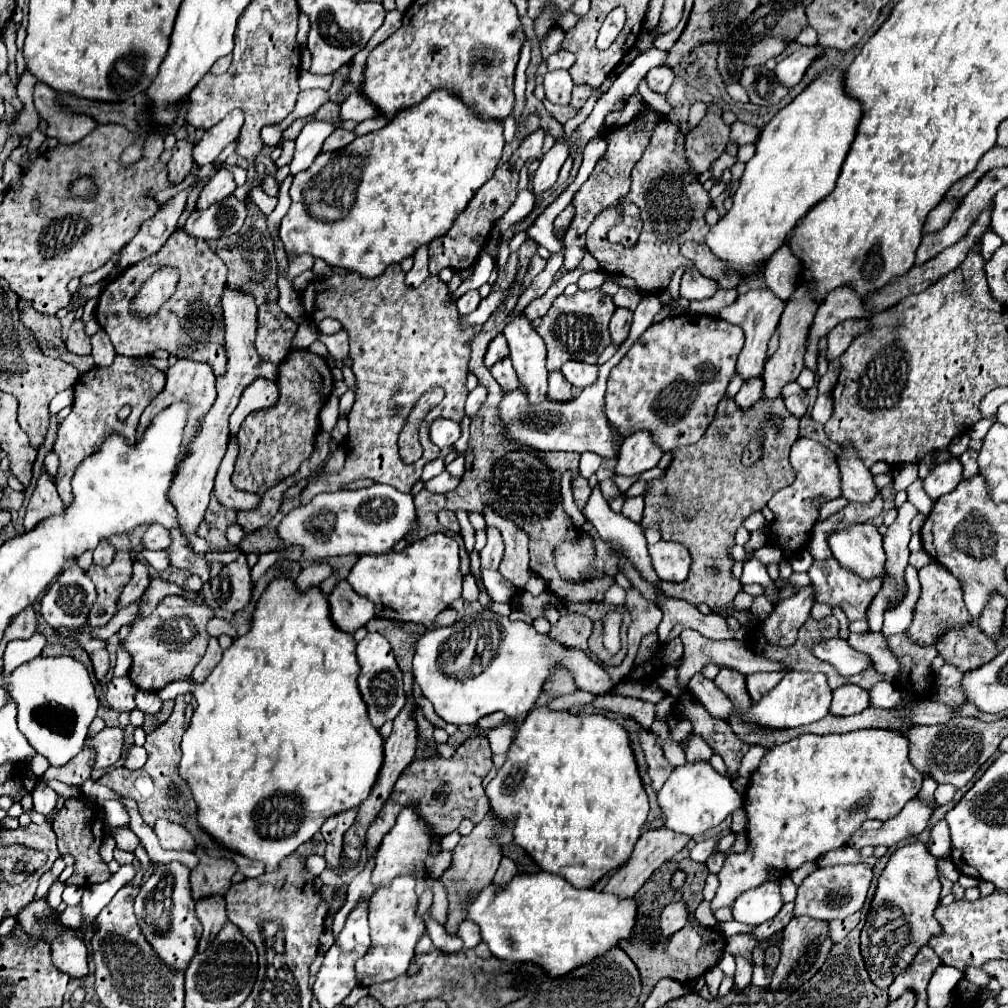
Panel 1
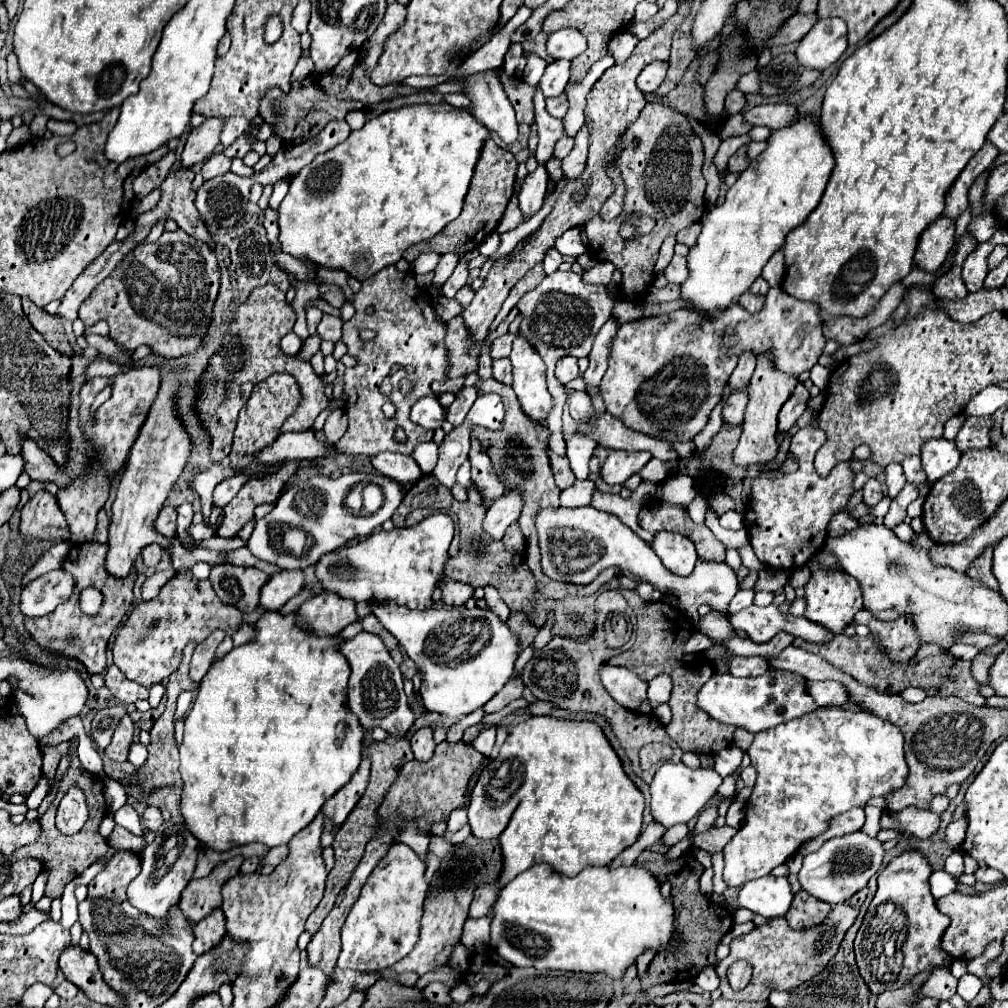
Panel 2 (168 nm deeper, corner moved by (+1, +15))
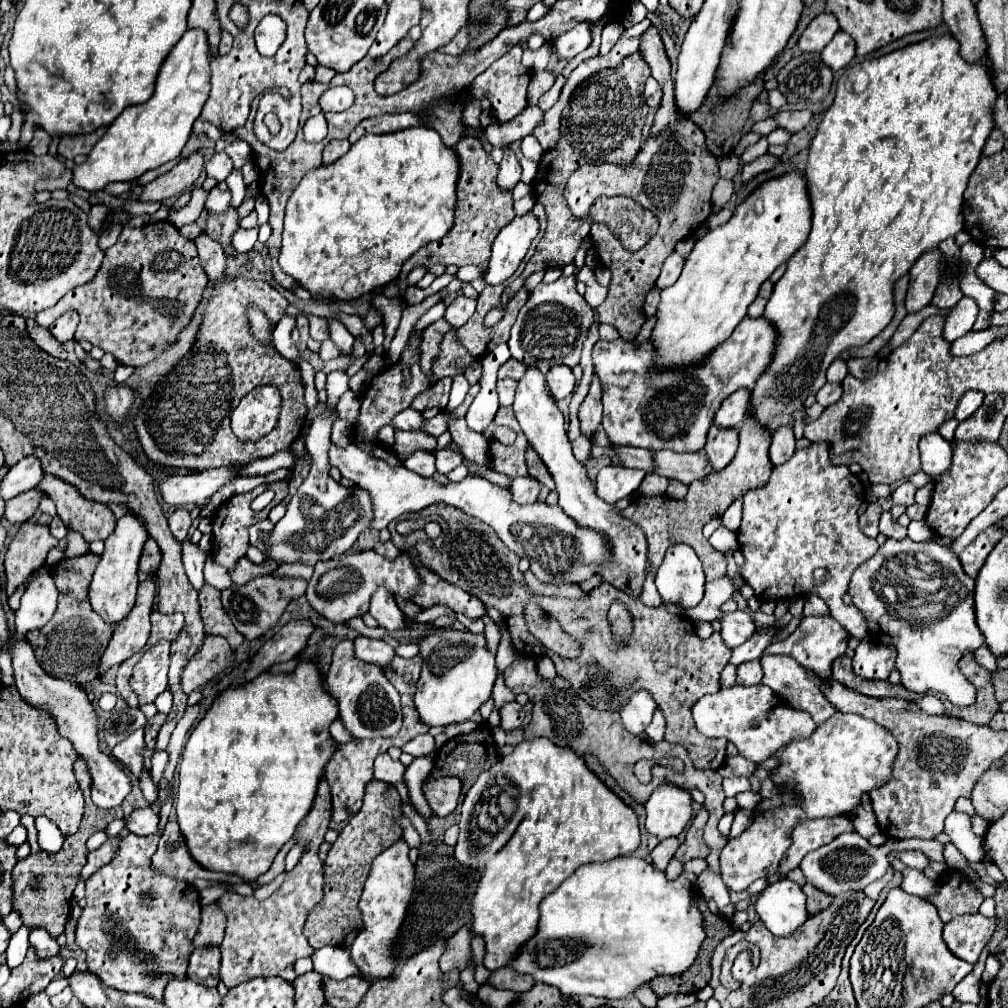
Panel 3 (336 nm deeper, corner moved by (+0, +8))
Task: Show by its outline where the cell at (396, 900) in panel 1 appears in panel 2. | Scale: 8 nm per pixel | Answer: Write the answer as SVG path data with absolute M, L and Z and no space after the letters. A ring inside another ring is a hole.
M401 842L391 844L387 854L377 862L375 870L367 878L359 900L347 916L343 926L343 950L337 966L363 972L381 972L407 956L419 938L425 896L425 864L409 846Z

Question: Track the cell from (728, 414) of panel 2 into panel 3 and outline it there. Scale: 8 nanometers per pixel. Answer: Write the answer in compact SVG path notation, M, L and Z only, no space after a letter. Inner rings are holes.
M712 425L708 431L708 443L704 449L710 457L712 467L716 467L716 471L724 469L736 455L738 431L736 429L720 429L720 427Z

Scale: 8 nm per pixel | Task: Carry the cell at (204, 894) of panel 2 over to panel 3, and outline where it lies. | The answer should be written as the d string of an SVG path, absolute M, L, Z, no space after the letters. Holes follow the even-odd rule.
M218 901L202 907L202 923L194 937L194 947L220 945L226 929L226 915L220 911Z

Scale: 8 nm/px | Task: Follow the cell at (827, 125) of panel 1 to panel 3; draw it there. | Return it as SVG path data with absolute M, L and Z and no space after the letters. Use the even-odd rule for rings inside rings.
M792 169L790 173L784 173L784 175L780 175L780 177L770 177L766 183L758 185L740 205L736 205L734 215L730 217L730 221L726 221L724 225L720 225L720 227L716 227L716 229L710 229L702 239L698 239L696 245L694 245L694 249L692 249L692 253L690 253L690 257L686 259L686 265L684 265L684 269L682 269L680 279L678 279L672 287L662 289L662 301L660 301L658 313L656 313L656 315L658 315L658 323L656 323L656 327L652 329L652 335L650 335L650 337L652 337L652 343L654 343L654 347L656 347L656 365L660 365L662 369L666 369L666 367L686 367L688 363L698 363L700 359L704 359L704 357L712 351L712 347L718 347L720 343L724 343L724 341L732 335L734 327L746 317L746 309L748 309L748 305L756 299L760 285L762 285L782 263L786 263L786 261L794 255L794 251L798 251L798 247L802 247L802 245L806 243L808 233L810 233L810 219L812 219L812 205L810 205L810 199L808 199L808 183L806 183L802 171Z

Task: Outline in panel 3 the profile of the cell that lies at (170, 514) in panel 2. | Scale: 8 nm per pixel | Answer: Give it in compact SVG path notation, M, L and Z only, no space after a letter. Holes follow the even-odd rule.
M176 509L170 517L168 517L168 527L172 531L172 535L176 537L176 541L184 541L190 533L190 527L192 527L192 519L190 519L190 513L186 509Z

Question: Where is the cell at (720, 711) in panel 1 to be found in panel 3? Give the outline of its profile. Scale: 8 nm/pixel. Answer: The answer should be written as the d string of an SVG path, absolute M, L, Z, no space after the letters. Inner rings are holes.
M762 683L754 687L722 687L712 695L704 695L692 707L692 715L702 735L726 737L730 743L738 747L740 755L754 761L756 765L768 759L776 749L792 741L794 737L808 737L816 729L814 719L808 717L806 711L796 711L794 707L788 707L788 703L776 699L774 691L770 687L764 687Z

